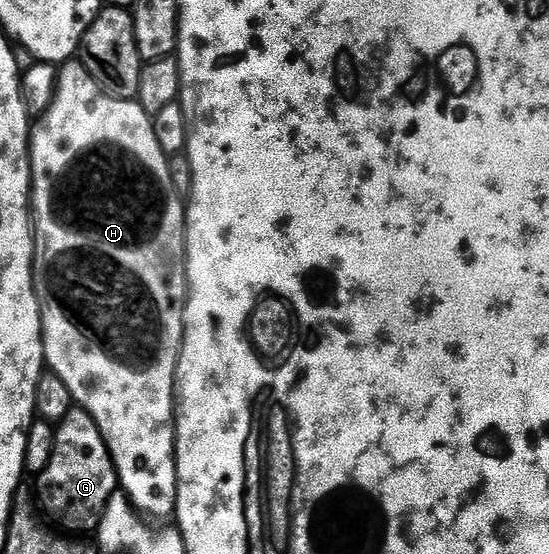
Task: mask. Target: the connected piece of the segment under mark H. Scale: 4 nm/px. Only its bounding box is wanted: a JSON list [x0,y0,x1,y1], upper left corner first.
[31,59,187,518]

